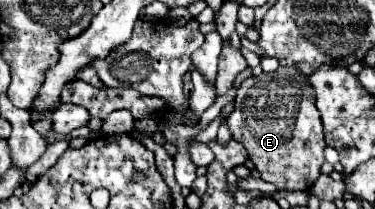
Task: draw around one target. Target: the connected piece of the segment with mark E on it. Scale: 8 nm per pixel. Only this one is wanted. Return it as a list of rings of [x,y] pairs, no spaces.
[[[281,66],[277,72],[259,74],[247,78],[235,96],[235,110],[225,120],[235,142],[243,144],[253,164],[257,164],[259,174],[265,182],[277,186],[277,190],[307,190],[319,178],[319,168],[325,162],[325,138],[319,110],[315,108],[315,92],[307,76],[303,76],[295,66]]]

